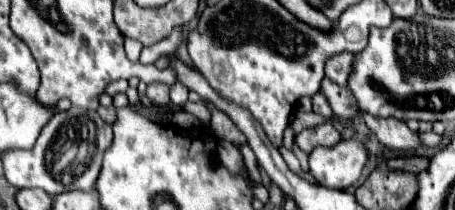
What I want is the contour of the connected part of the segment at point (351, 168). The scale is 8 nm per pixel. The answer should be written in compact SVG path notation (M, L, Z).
M340 140L332 148L318 146L310 152L308 164L310 174L320 186L346 190L362 174L362 168L368 160L366 148L356 140Z

